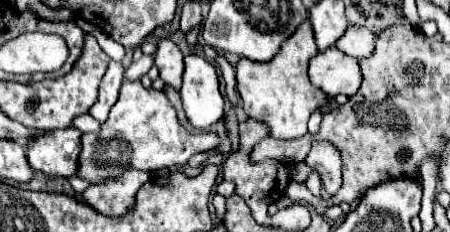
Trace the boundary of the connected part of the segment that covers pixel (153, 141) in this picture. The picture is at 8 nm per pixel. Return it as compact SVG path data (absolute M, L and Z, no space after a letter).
M124 82L120 98L112 106L108 120L100 126L100 132L82 134L82 152L76 176L90 184L106 184L120 178L126 170L154 172L158 168L184 166L190 156L210 152L218 146L220 136L216 132L186 130L162 90L146 90L140 82Z

